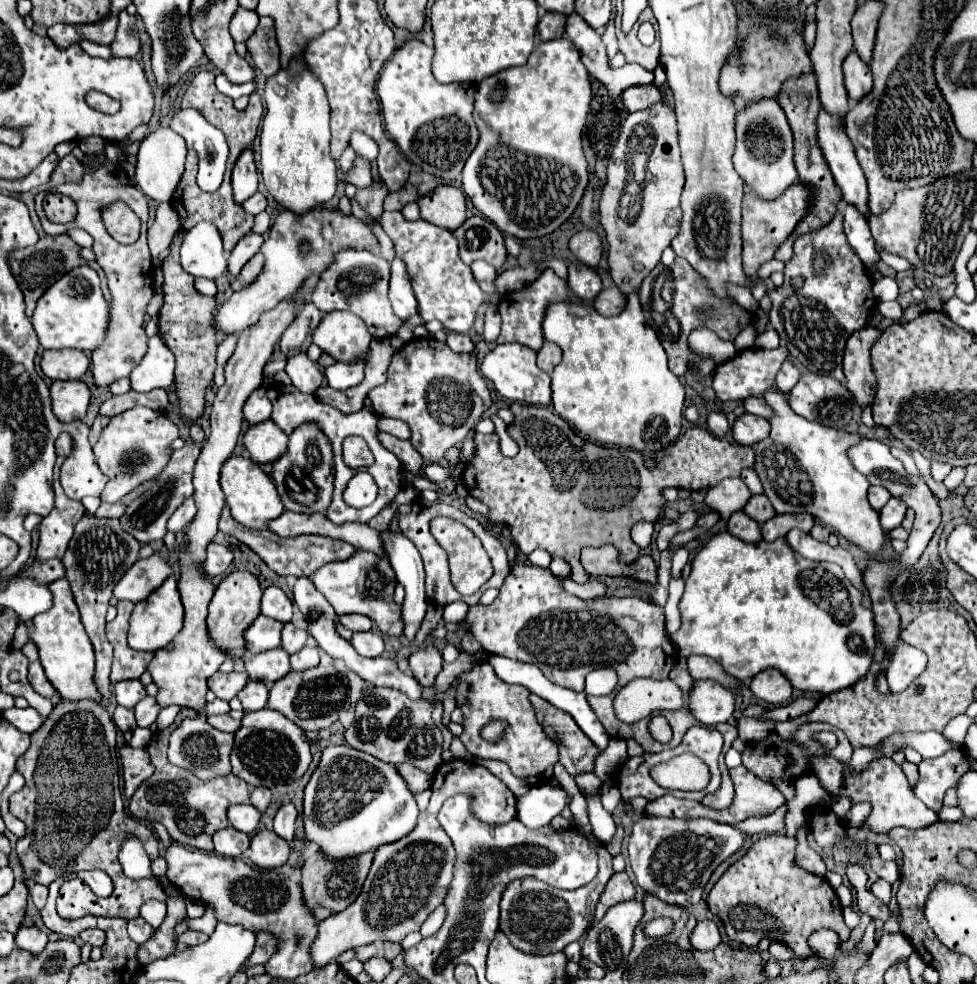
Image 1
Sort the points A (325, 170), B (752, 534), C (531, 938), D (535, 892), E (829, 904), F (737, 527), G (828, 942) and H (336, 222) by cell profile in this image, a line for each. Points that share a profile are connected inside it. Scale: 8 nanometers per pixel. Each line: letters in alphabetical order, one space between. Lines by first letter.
A
B F
C D
E
G
H

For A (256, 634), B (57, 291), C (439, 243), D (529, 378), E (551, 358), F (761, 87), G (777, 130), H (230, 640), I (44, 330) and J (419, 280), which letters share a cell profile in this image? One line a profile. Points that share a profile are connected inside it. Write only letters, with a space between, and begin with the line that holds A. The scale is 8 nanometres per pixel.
A
B I
C J
D
E
F
G
H

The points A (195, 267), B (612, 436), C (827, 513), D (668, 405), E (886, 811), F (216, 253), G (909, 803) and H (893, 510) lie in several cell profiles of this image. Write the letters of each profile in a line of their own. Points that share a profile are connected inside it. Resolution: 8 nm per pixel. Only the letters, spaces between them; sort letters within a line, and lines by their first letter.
A F
B D
C
E G
H

